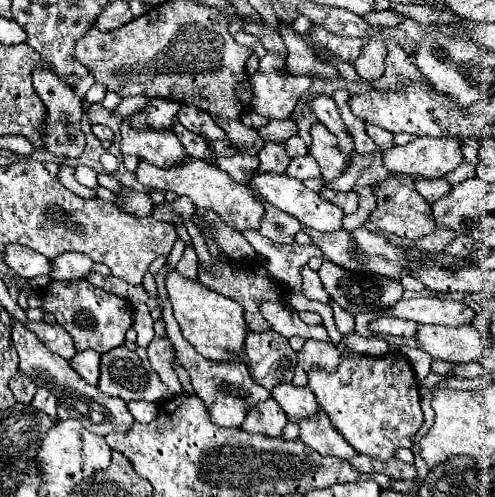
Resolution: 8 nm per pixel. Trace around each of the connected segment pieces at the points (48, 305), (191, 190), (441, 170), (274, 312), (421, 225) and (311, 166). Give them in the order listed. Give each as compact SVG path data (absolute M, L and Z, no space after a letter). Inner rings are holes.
M68 279L68 281L50 281L42 291L42 311L52 313L70 337L74 339L76 351L94 349L106 353L124 343L124 333L132 327L132 307L126 299L106 293L90 285L86 279Z
M144 159L138 165L136 177L142 185L150 189L160 189L160 191L174 191L176 195L186 195L192 199L192 203L200 209L212 209L216 215L220 215L232 229L236 231L246 231L246 229L260 229L260 219L264 215L264 205L254 197L254 193L242 185L236 183L226 171L222 171L216 165L208 165L202 159L188 159L184 165L176 165L170 169L160 169L156 165L146 163Z
M418 137L404 147L388 149L382 161L390 173L434 179L454 171L464 157L458 139Z
M262 303L260 305L262 315L266 317L266 321L272 325L272 329L276 329L280 335L284 337L292 337L292 335L300 335L304 339L318 339L318 341L330 341L330 335L326 331L324 325L306 325L298 313L294 309L290 309L284 303Z
M386 177L378 185L372 185L374 195L376 195L376 209L370 213L370 221L392 235L408 237L408 239L418 239L422 235L428 235L430 231L436 229L434 221L430 219L430 205L420 197L420 193L414 189L414 181L408 177Z
M304 155L304 157L292 159L292 163L288 165L286 175L288 175L288 177L294 177L294 179L298 179L298 181L304 181L304 179L320 177L320 167L318 167L318 163L316 163L314 157Z

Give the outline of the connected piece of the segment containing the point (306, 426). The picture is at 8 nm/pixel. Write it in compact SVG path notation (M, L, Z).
M320 411L316 419L304 419L300 425L300 439L318 451L320 455L332 455L332 457L342 457L350 459L356 457L358 453L344 441L344 437L332 429L332 423L328 421L326 413Z

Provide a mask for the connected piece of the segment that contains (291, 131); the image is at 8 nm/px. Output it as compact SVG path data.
M272 119L266 127L262 127L260 131L260 137L264 141L284 141L284 139L290 139L292 135L296 135L296 123L294 119L286 119L286 121L278 121L278 119Z

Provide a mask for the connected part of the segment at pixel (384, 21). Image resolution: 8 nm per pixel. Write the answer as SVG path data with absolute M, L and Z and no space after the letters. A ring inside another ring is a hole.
M386 9L386 11L378 11L378 13L368 13L368 15L364 15L364 21L366 23L370 23L372 27L376 27L376 25L380 25L380 27L400 27L400 23L402 23L402 19L400 19L400 15L396 13L396 11L392 11L392 9Z

